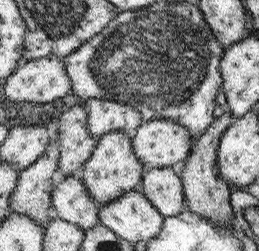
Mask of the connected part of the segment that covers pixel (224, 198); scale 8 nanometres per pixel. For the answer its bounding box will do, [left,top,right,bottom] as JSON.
[181,111,234,228]

